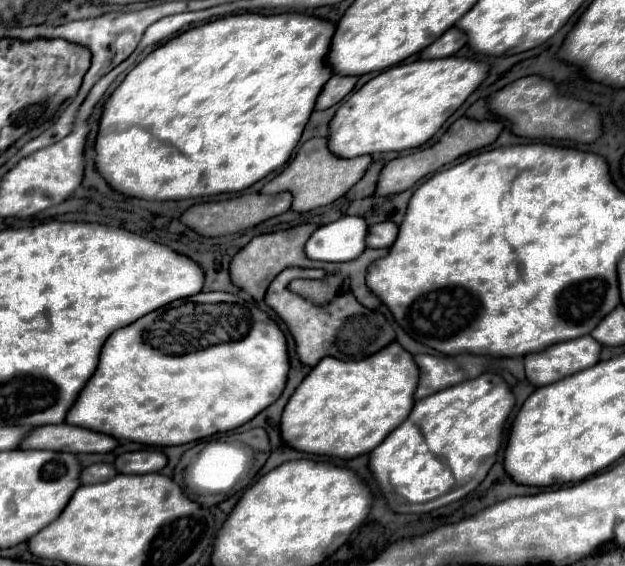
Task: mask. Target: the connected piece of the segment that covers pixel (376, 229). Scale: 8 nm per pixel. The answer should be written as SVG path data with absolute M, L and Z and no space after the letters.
M384 221L370 227L370 235L366 239L368 247L392 247L398 237L398 225L392 221Z

